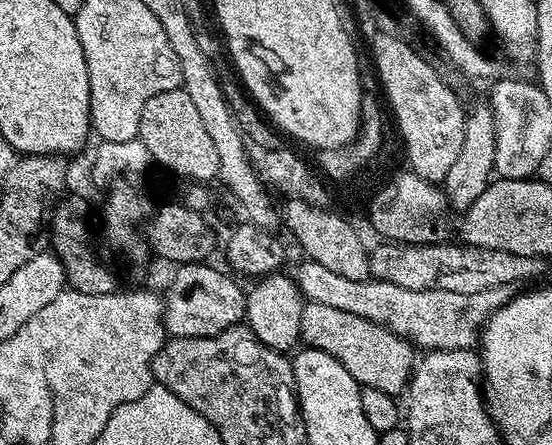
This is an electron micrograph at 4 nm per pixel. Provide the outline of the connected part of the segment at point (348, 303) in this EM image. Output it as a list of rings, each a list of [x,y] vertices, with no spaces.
[[[301,260],[297,271],[292,271],[291,277],[306,302],[328,304],[330,308],[343,308],[343,312],[355,312],[355,316],[363,316],[367,320],[378,322],[380,326],[394,330],[396,334],[402,334],[414,347],[425,346],[426,351],[467,350],[476,347],[479,335],[490,316],[515,294],[513,286],[500,286],[487,292],[468,294],[399,288],[397,284],[380,282],[375,277],[364,282],[347,280],[347,276],[339,276],[336,272],[323,268],[323,264],[308,260]]]

